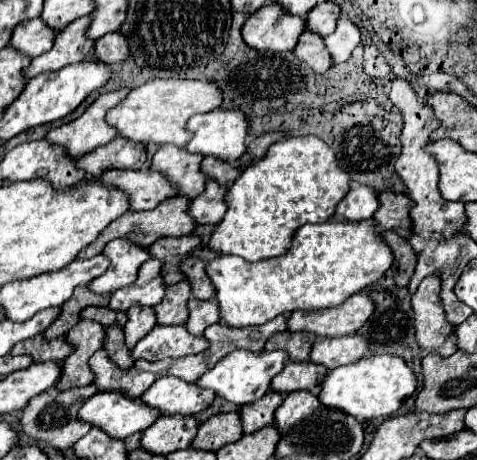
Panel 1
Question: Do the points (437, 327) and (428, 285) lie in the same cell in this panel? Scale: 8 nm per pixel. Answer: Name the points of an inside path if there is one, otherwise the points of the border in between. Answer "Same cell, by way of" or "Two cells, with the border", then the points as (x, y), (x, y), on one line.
Same cell, by way of (433, 322)

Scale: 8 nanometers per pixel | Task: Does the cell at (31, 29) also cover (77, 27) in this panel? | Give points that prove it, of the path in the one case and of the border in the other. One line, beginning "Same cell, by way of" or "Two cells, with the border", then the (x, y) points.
Two cells, with the border (32, 59), (36, 58), (37, 56), (41, 56), (41, 54), (44, 54), (45, 52), (51, 50), (54, 44), (56, 31)

